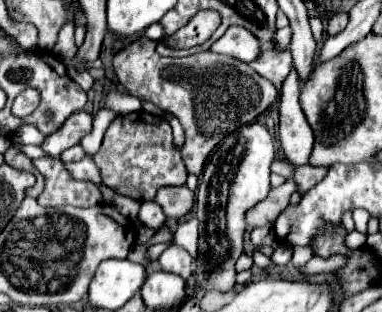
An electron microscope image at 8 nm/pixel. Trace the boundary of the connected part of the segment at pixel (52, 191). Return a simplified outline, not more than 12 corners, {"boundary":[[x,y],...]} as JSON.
{"boundary":[[55,157],[33,159],[43,207],[93,207],[101,191]]}

